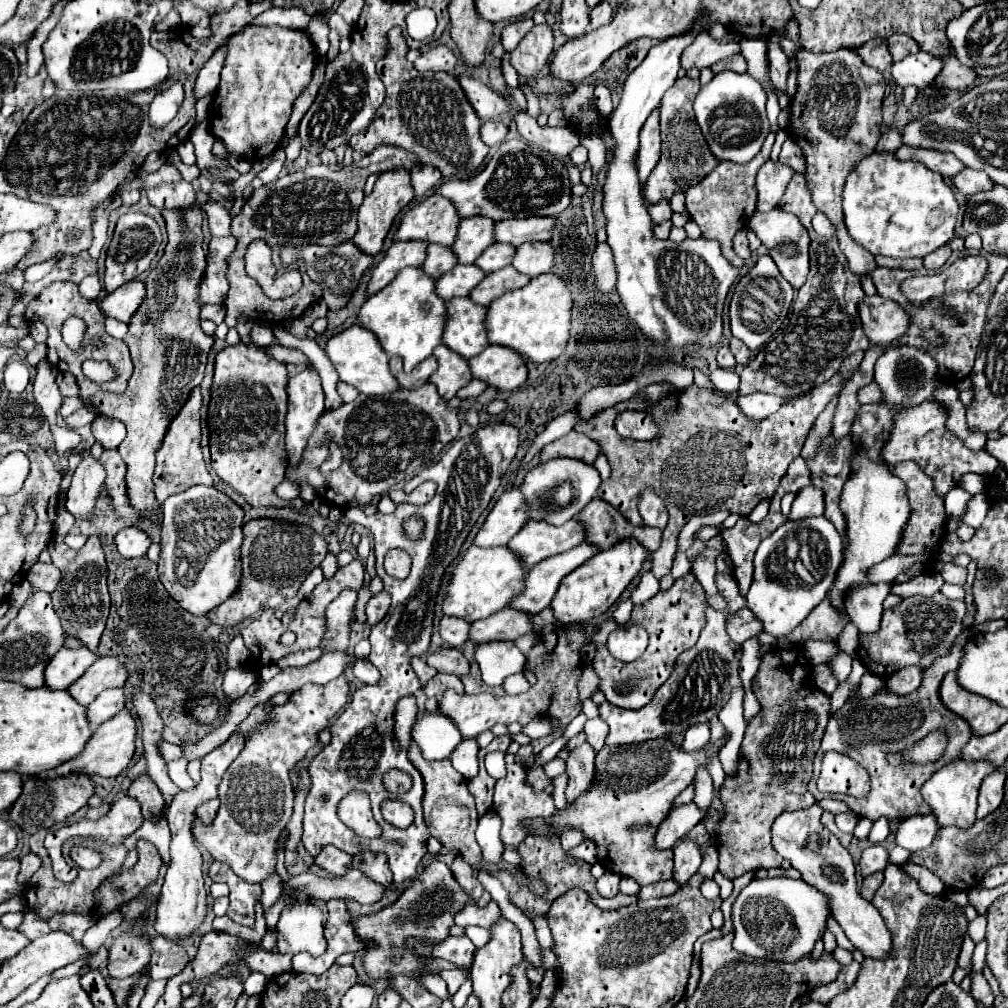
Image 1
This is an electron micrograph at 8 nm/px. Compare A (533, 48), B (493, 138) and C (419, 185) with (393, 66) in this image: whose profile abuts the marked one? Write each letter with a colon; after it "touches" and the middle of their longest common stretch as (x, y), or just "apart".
A: apart
B: touches (481, 137)
C: touches (435, 168)

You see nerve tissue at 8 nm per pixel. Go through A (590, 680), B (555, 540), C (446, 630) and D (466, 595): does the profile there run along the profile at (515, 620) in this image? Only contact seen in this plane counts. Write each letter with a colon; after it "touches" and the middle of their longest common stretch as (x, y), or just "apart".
A: apart
B: apart
C: touches (467, 632)
D: touches (491, 615)

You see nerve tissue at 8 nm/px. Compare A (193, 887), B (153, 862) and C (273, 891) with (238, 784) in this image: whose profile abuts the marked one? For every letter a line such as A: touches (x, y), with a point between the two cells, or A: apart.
A: touches (229, 766)
B: apart
C: touches (268, 877)

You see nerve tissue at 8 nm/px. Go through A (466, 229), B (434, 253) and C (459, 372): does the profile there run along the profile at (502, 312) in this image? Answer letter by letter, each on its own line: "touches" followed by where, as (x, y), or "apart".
A: apart
B: apart
C: apart

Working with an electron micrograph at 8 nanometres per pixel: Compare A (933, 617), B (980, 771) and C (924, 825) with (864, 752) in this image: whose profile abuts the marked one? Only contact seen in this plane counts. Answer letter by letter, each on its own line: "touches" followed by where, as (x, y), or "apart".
A: touches (945, 651)
B: touches (927, 779)
C: touches (914, 815)

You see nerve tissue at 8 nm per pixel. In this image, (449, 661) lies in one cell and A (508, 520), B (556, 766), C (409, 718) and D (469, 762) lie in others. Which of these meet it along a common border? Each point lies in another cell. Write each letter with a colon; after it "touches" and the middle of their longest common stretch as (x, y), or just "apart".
A: apart
B: apart
C: apart
D: apart

